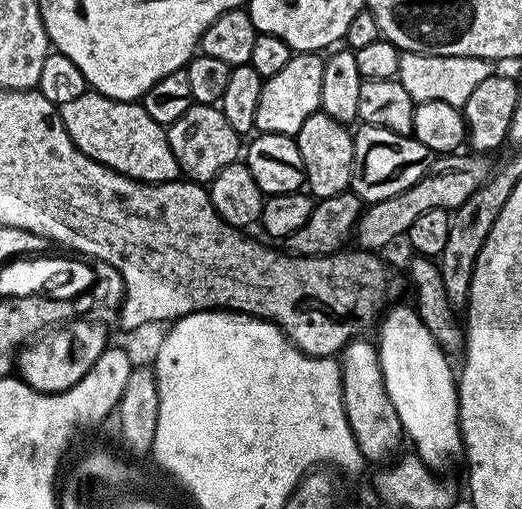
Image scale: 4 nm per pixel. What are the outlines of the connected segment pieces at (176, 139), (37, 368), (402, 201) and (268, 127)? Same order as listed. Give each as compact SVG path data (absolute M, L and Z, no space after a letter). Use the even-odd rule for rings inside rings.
M193 103L192 108L186 110L186 114L182 114L182 118L178 118L178 122L167 125L166 131L170 150L174 150L174 158L178 162L181 173L193 183L211 183L211 180L222 169L241 159L242 138L236 133L234 126L230 126L230 122L226 122L226 114L222 114L222 110L217 105Z
M73 319L61 323L60 328L45 331L39 338L23 345L18 352L19 375L38 392L65 392L77 384L85 374L98 362L98 358L109 347L108 332L92 320Z
M444 154L433 163L431 170L410 188L394 198L386 198L377 204L368 204L360 213L356 224L354 240L364 250L380 250L387 244L403 237L414 226L418 214L426 214L426 210L447 208L455 210L462 206L481 186L487 184L490 175L489 157L484 154Z
M297 52L278 70L278 74L267 77L262 86L262 98L258 98L258 114L256 115L255 131L277 132L283 136L295 137L298 130L302 130L302 122L310 118L320 109L320 99L322 98L322 74L325 57L314 52Z

